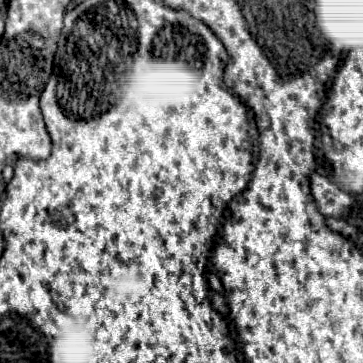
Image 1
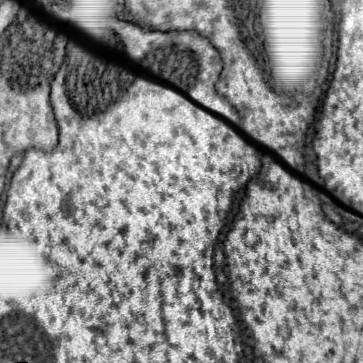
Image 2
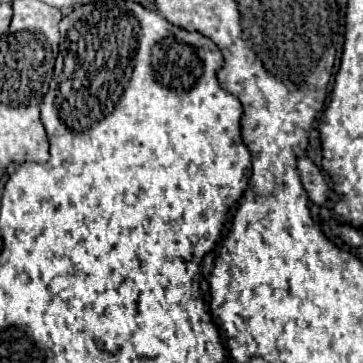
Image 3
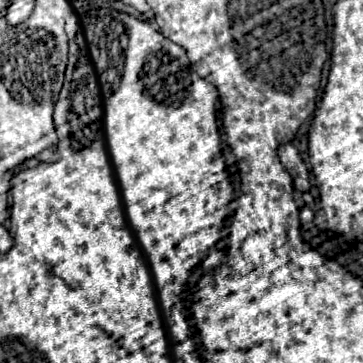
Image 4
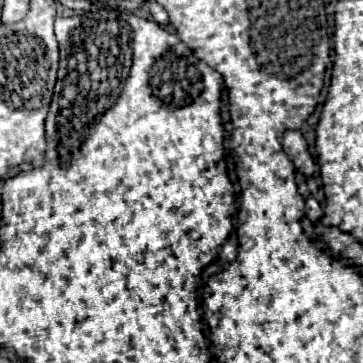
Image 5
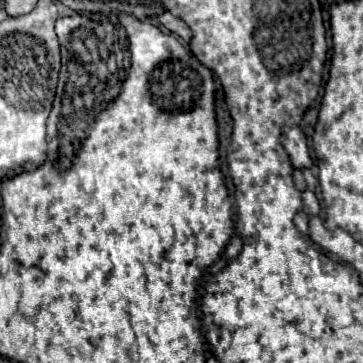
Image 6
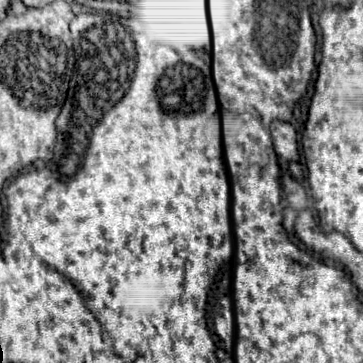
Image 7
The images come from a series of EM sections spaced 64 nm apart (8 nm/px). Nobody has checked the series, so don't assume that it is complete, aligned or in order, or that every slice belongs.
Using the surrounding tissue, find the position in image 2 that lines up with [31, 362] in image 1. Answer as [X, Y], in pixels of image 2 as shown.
[35, 356]

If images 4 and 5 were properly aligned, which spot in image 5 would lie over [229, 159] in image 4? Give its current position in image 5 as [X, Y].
[236, 156]

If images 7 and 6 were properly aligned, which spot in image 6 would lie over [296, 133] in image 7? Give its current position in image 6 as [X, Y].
[305, 132]

